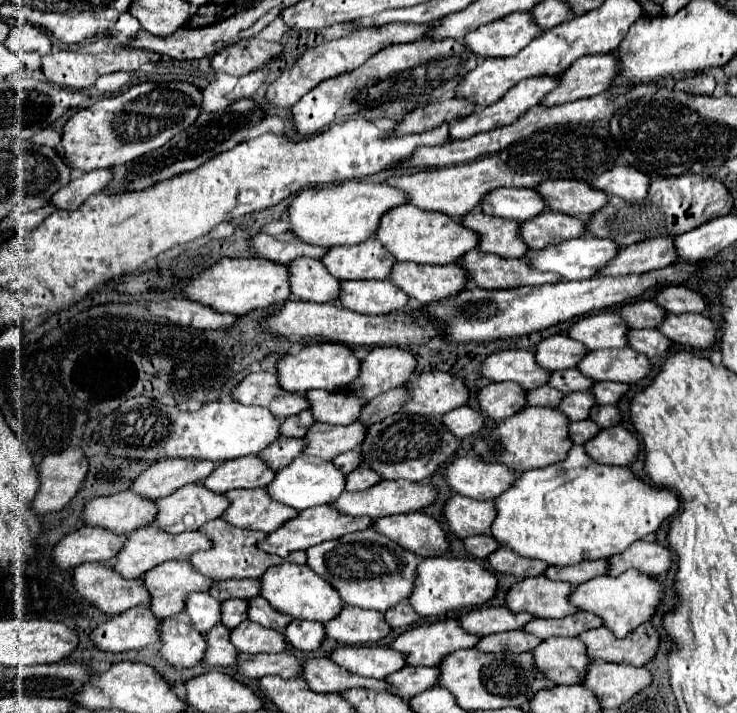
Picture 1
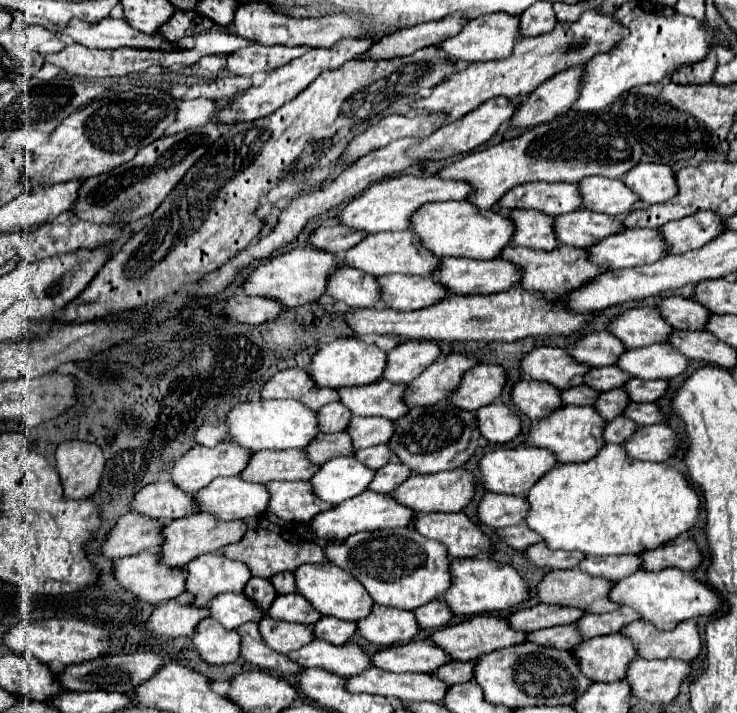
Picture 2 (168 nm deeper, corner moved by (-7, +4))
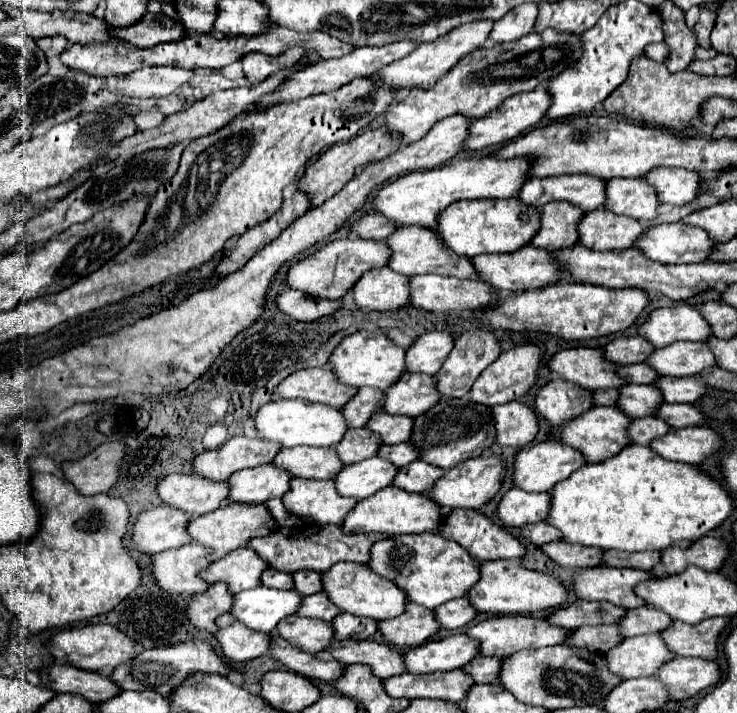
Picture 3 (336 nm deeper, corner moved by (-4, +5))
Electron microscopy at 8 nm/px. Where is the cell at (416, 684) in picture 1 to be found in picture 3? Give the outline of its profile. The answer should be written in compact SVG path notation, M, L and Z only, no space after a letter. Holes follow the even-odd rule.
M477 656L469 664L465 664L461 670L467 672L469 676L473 676L475 682L495 682L499 666L501 666L501 658Z

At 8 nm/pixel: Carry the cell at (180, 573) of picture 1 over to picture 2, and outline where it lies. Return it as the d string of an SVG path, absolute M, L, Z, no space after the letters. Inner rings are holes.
M208 553L196 557L186 565L188 581L186 591L192 593L196 607L208 607L208 601L220 593L240 593L252 577L248 565L242 561L232 561L222 553Z

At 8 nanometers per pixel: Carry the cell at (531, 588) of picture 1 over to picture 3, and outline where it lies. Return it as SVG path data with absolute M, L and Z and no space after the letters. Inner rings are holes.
M595 566L573 576L573 590L579 600L605 600L621 608L639 608L645 602L633 596L633 586L647 578L651 578L651 572L637 568Z

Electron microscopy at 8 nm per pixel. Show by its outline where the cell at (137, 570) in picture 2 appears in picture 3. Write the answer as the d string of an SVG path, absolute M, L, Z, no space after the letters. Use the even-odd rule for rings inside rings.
M185 544L151 556L149 572L157 586L169 594L197 594L203 592L205 584L197 572L209 564L205 548L199 544Z

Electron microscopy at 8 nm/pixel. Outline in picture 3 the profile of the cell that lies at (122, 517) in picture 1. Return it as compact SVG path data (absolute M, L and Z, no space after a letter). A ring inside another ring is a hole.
M169 474L157 482L163 504L185 512L189 518L207 514L227 500L227 482L211 482L197 474Z

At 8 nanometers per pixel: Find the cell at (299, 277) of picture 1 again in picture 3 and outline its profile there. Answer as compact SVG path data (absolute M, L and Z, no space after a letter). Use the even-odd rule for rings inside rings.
M389 268L365 272L351 290L355 304L361 310L387 312L409 302L409 278Z

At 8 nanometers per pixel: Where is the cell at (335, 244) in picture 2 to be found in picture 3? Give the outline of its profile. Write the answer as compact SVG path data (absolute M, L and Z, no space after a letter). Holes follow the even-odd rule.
M365 214L361 220L351 224L351 232L357 234L363 240L383 240L387 238L397 226L389 224L387 220L381 220L377 214Z

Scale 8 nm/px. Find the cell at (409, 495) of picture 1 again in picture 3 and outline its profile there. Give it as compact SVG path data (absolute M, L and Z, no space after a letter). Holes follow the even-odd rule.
M479 456L479 458L471 458L467 462L457 464L455 468L443 472L443 476L439 480L435 480L433 488L429 492L425 492L425 496L429 500L433 500L437 506L441 506L443 510L453 510L453 508L481 508L485 502L489 502L499 486L501 486L501 478L503 478L503 460L497 456Z

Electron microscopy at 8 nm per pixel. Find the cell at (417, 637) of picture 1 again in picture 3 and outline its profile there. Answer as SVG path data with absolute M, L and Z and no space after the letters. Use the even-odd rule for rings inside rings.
M497 616L497 618L489 618L489 620L481 620L481 622L473 624L471 628L465 630L465 636L479 642L479 654L505 658L519 650L529 650L529 648L535 650L541 646L563 644L563 638L567 632L569 630L557 628L557 626L549 624L547 620L537 620L537 618L529 618L529 616Z

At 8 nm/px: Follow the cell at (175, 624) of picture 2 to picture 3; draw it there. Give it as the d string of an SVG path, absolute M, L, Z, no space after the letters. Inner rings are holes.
M211 584L205 592L195 594L185 610L187 620L199 628L199 630L209 630L213 632L215 618L229 612L233 602L233 594L225 588L225 584Z

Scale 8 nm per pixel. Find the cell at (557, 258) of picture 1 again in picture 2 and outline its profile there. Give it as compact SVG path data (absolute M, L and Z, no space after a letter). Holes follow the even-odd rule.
M632 227L588 247L588 255L594 263L608 263L612 269L624 269L660 261L660 257L668 253L664 253L660 229Z

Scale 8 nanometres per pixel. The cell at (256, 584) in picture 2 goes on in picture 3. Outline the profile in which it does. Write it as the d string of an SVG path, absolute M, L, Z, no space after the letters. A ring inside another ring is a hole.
M267 568L261 576L261 584L267 588L277 588L277 590L289 590L293 586L293 582L289 580L289 574L283 572L273 572L271 568Z

